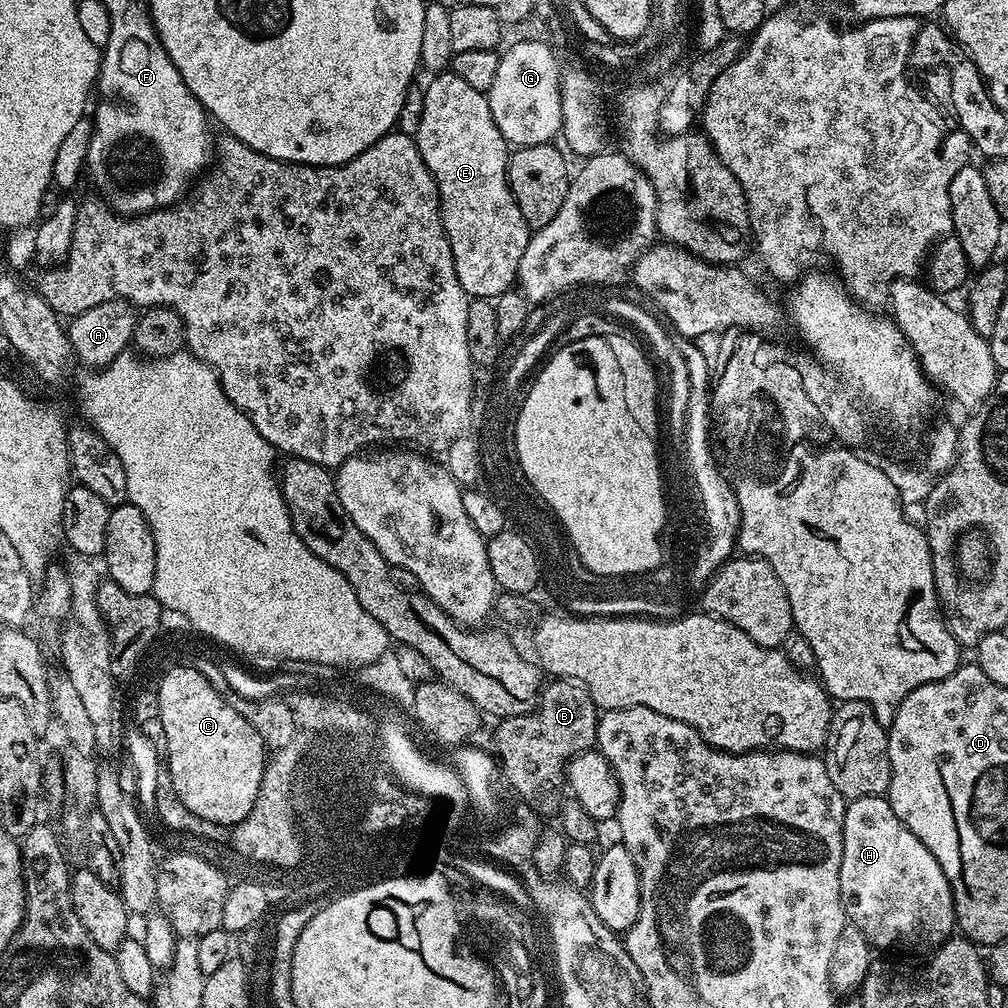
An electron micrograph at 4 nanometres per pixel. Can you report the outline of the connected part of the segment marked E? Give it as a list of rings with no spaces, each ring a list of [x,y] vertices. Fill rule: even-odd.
[[[451,70],[433,75],[430,80],[424,88],[425,106],[414,139],[440,195],[442,226],[450,242],[454,270],[462,290],[469,298],[495,298],[517,283],[516,271],[530,235],[522,210],[518,210],[518,202],[514,202],[514,194],[508,185],[510,145],[502,138],[494,114],[490,114],[485,93],[474,90],[474,86],[468,85]]]

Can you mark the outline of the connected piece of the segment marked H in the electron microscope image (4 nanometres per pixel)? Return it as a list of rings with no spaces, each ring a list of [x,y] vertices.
[[[871,796],[851,801],[844,810],[844,845],[840,867],[840,901],[847,923],[858,926],[866,934],[873,949],[891,944],[909,944],[912,948],[940,946],[957,927],[956,907],[946,874],[938,866],[938,858],[902,826],[890,802],[884,796]]]

